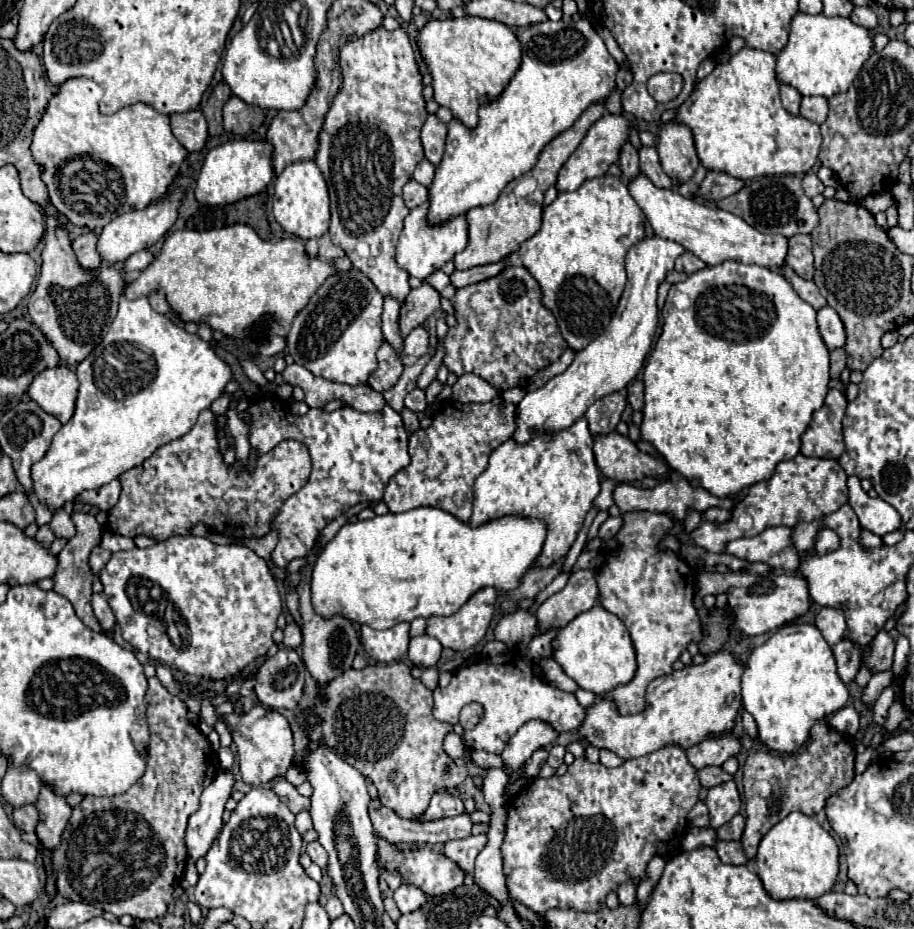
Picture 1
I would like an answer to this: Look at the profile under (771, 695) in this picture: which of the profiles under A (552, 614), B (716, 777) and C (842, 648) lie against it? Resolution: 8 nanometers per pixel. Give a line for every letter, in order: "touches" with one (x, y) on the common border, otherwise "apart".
A: apart
B: apart
C: touches (836, 668)

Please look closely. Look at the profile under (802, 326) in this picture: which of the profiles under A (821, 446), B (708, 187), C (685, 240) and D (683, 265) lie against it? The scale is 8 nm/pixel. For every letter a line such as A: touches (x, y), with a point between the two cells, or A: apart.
A: touches (811, 420)
B: apart
C: touches (744, 263)
D: touches (697, 270)

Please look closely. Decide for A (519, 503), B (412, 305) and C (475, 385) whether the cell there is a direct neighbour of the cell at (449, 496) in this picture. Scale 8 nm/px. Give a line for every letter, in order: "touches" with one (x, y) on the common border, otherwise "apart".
A: touches (479, 474)
B: apart
C: touches (475, 402)

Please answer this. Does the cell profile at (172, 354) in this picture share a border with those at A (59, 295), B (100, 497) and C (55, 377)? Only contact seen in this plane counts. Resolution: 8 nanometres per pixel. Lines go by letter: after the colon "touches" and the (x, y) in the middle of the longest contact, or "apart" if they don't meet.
A: touches (105, 333)
B: touches (96, 488)
C: touches (76, 397)

